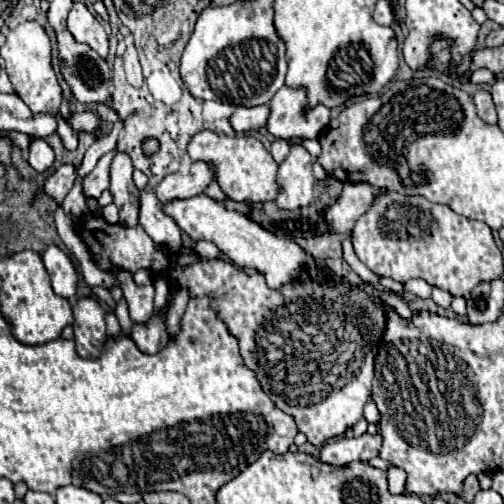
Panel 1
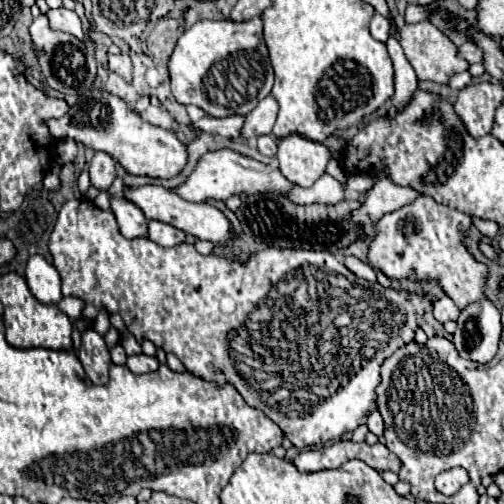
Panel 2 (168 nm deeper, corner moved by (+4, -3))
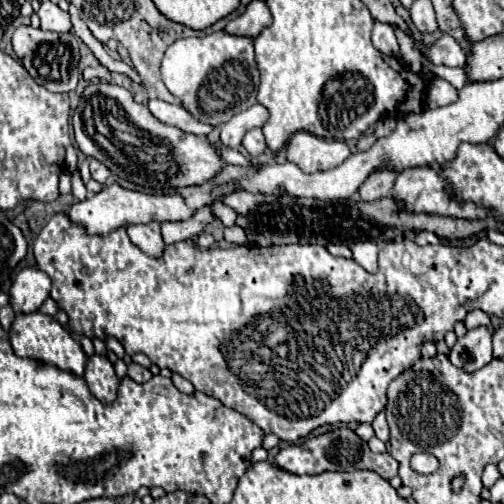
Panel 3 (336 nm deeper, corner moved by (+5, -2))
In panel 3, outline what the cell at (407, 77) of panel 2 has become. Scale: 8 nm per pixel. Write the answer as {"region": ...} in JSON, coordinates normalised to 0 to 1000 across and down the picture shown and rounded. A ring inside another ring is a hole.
{"region":[[[758,335],[758,339],[746,339],[738,343],[722,363],[718,371],[710,375],[714,391],[722,399],[750,399],[754,391],[774,391],[778,387],[778,367],[782,367],[782,351],[786,343],[782,339],[770,339],[770,335]]]}

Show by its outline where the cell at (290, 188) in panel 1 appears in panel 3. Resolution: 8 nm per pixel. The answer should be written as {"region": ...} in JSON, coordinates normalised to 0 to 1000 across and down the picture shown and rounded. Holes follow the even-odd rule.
{"region":[[[607,260],[587,264],[567,288],[567,315],[587,323],[599,339],[651,339],[694,312],[694,292],[683,280],[651,280]]]}

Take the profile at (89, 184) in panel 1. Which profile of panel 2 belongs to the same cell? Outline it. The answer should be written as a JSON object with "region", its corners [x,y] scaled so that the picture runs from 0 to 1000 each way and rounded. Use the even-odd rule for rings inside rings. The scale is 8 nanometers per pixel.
{"region":[[[188,302],[185,313],[181,313],[177,349],[181,349],[181,369],[188,369],[196,377],[212,377],[224,365],[228,349],[232,349],[224,313],[216,313],[216,306]]]}

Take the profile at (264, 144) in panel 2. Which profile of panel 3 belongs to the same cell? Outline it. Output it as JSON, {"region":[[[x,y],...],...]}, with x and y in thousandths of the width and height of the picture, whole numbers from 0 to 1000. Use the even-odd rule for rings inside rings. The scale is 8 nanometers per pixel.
{"region":[[[496,256],[484,276],[480,276],[480,288],[484,296],[500,308],[500,312],[516,312],[528,296],[528,284],[524,284],[524,268],[520,268],[520,256]]]}

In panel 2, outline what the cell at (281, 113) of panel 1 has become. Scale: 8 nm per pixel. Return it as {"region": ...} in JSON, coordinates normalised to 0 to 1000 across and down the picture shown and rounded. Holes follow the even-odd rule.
{"region":[[[534,187],[522,194],[502,222],[486,230],[486,250],[482,250],[482,274],[498,278],[518,266],[538,266],[542,262],[542,242],[550,238],[550,198]]]}

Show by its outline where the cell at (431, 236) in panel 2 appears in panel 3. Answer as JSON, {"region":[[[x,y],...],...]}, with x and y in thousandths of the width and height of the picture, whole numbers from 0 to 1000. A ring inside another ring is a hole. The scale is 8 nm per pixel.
{"region":[[[933,617],[929,629],[925,629],[925,637],[921,637],[921,645],[929,653],[940,653],[944,645],[968,645],[968,649],[976,649],[976,637],[972,637],[972,629],[960,617]]]}

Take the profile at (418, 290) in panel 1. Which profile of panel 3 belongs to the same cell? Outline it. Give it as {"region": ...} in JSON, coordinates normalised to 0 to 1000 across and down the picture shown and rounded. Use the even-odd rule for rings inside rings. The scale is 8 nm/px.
{"region":[[[718,478],[718,482],[698,486],[694,494],[698,494],[702,518],[710,526],[718,526],[730,542],[746,542],[746,534],[750,534],[750,490],[742,482]]]}

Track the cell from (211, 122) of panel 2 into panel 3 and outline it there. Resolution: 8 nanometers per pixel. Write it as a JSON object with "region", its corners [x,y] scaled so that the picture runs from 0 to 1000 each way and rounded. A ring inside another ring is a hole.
{"region":[[[298,196],[294,200],[294,216],[302,220],[302,228],[329,244],[329,248],[341,248],[341,252],[353,252],[369,264],[385,264],[385,268],[397,268],[397,272],[409,272],[421,252],[417,248],[405,248],[397,240],[389,240],[361,208],[349,208],[349,204],[329,204],[329,200],[317,200],[317,196]]]}

